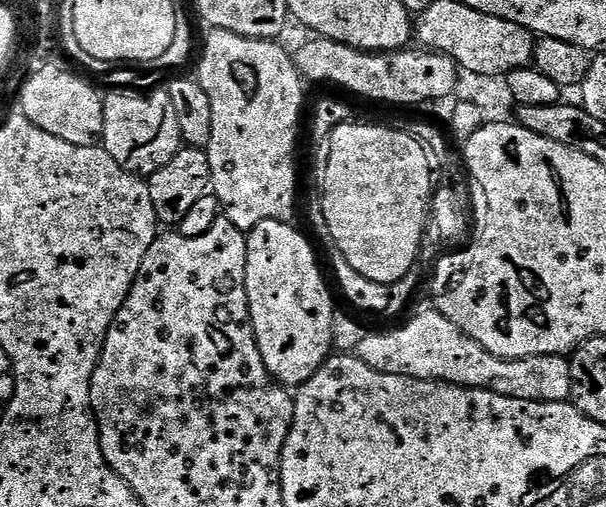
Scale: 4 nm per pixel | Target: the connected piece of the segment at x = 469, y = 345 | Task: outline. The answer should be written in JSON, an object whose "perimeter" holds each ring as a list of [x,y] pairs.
{"perimeter":[[[430,307],[418,313],[407,325],[399,329],[390,329],[387,333],[367,332],[366,338],[360,343],[356,355],[368,367],[388,375],[404,375],[425,381],[445,381],[447,385],[456,385],[467,389],[490,389],[493,393],[503,393],[505,397],[528,399],[529,401],[565,401],[571,400],[570,395],[570,363],[565,356],[561,357],[525,357],[519,361],[505,361],[503,357],[492,355],[476,343],[452,319],[444,319],[437,308]]]}

